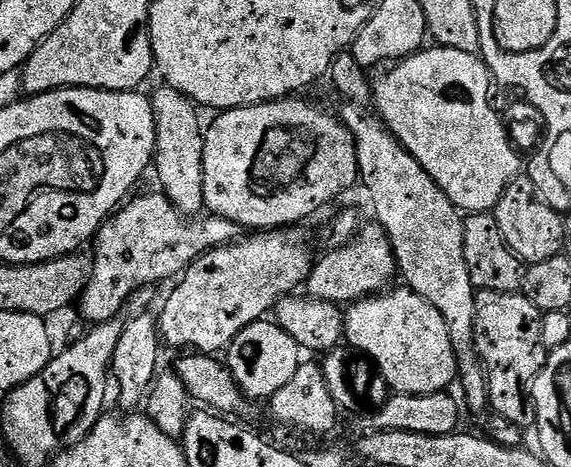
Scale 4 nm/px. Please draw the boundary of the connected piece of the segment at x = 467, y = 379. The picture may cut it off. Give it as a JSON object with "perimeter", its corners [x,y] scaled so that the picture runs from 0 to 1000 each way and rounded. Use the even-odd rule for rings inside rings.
{"perimeter":[[[606,221],[601,227],[595,257],[609,272],[623,306],[627,377],[632,394],[641,394],[641,405],[655,428],[655,456],[662,463],[657,467],[683,516],[690,552],[697,559],[697,585],[711,600],[706,604],[723,627],[736,632],[736,640],[757,649],[757,657],[771,666],[785,700],[785,726],[792,726],[792,743],[802,771],[806,824],[809,816],[806,850],[814,874],[818,867],[830,884],[841,882],[844,874],[849,878],[858,865],[858,822],[851,816],[851,788],[837,767],[837,745],[830,739],[834,621],[820,589],[820,563],[813,555],[811,458],[785,426],[785,418],[778,418],[778,409],[760,390],[757,375],[750,375],[750,366],[743,366],[743,358],[736,358],[736,349],[729,349],[718,325],[690,296],[687,281],[671,263],[660,240],[650,238],[634,221]]]}

